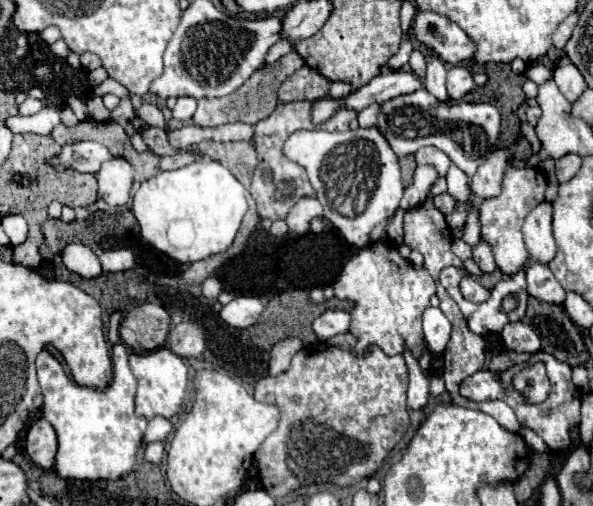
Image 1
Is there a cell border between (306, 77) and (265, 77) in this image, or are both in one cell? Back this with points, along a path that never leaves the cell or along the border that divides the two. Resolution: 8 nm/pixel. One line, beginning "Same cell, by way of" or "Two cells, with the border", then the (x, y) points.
Two cells, with the border (279, 103), (277, 91), (280, 89), (282, 82), (284, 82), (284, 80), (288, 76), (294, 74), (296, 70), (299, 70), (302, 66), (305, 65)

